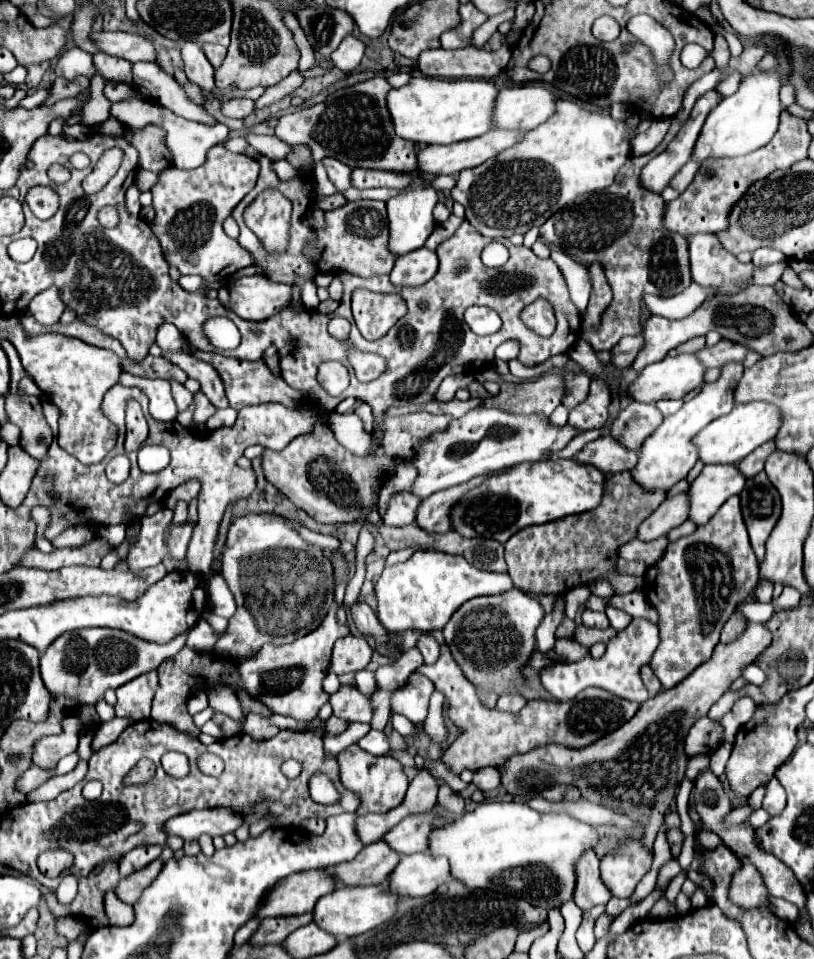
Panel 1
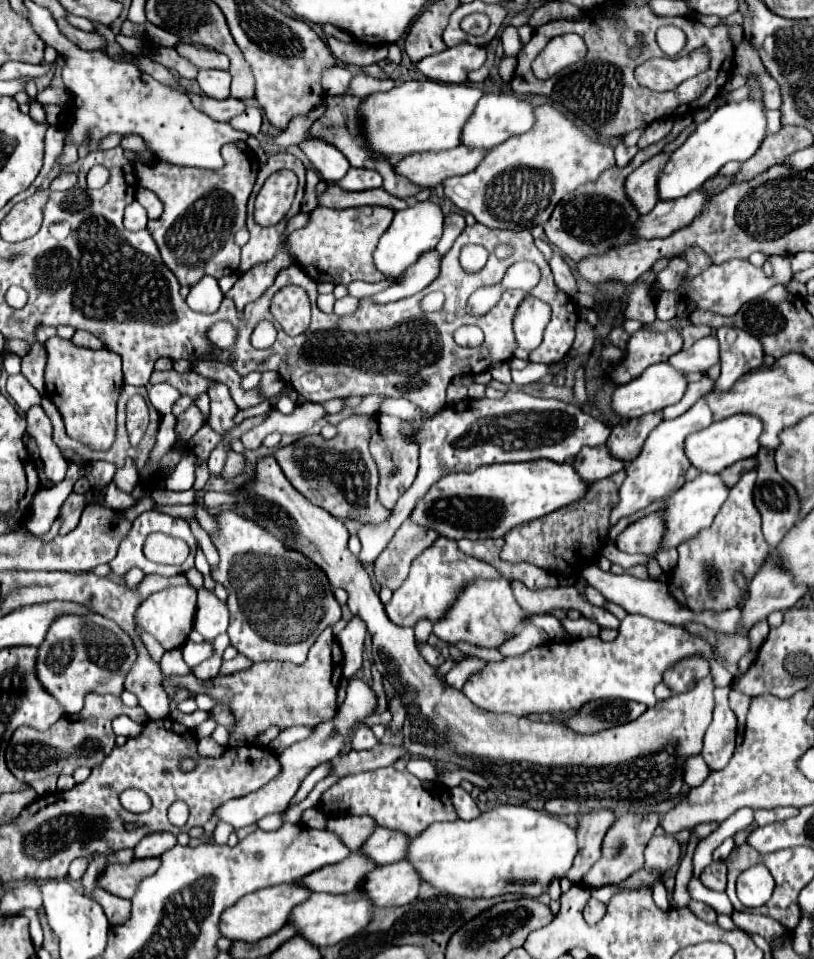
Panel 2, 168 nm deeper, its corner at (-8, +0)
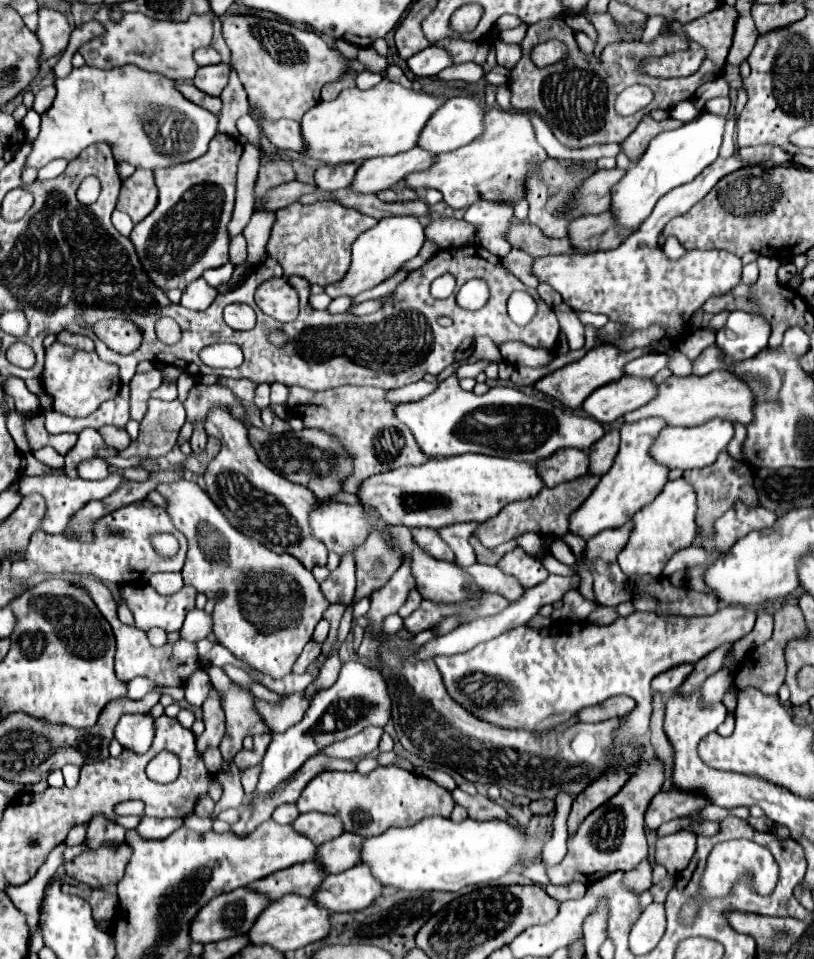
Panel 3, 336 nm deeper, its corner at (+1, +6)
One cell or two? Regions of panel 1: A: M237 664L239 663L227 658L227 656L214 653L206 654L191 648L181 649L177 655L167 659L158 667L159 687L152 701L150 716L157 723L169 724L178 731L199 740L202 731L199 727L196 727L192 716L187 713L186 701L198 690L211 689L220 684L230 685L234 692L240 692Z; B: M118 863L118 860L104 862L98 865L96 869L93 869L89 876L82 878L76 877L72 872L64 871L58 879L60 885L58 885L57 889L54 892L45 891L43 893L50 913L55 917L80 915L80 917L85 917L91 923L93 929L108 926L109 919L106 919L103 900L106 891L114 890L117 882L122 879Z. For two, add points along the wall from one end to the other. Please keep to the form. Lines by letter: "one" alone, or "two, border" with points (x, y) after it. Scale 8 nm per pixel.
A: one
B: two, border (78, 878), (77, 891), (75, 897), (70, 902), (60, 902), (53, 894), (54, 892)

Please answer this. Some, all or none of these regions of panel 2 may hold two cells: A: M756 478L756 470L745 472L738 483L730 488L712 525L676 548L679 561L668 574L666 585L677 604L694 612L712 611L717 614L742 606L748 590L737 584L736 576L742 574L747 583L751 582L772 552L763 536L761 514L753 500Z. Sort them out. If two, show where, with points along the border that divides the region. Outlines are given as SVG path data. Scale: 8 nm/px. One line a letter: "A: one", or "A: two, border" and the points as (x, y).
A: one

